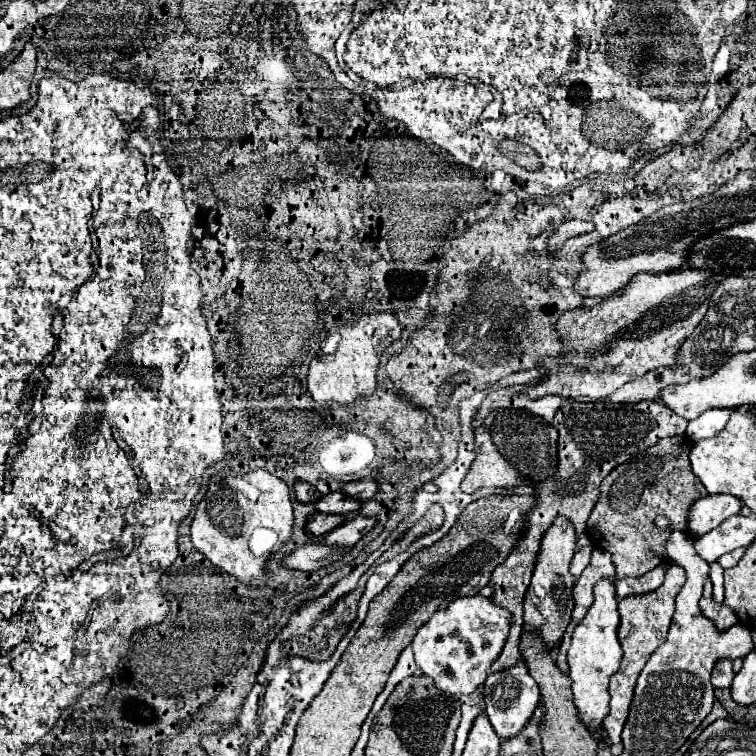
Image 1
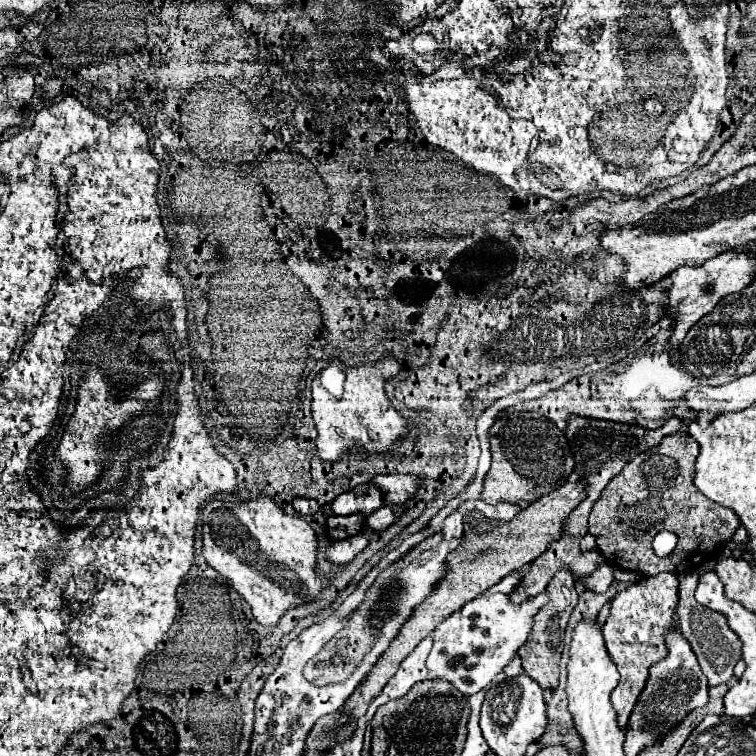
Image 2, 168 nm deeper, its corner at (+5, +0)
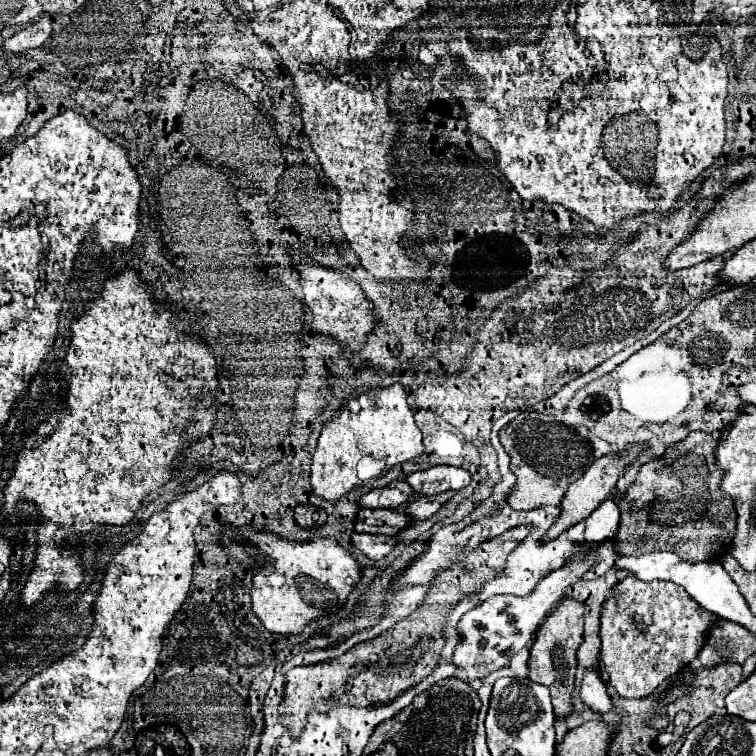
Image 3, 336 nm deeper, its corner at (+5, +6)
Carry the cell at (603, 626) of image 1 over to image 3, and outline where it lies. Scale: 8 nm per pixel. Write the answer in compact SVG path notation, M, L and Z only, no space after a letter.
M586 672L584 674L580 698L586 706L590 706L592 710L596 710L600 714L604 714L612 708L612 702L608 696L608 686L606 686L602 674L598 674L598 672Z

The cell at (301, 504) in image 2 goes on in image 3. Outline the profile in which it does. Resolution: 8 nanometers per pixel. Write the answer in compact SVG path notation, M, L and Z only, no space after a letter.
M298 506L294 510L294 518L296 518L296 524L304 530L310 530L312 526L318 526L318 510L312 508L312 506Z

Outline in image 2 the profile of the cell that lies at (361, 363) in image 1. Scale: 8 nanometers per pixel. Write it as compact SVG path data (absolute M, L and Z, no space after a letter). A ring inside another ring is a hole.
M386 354L378 362L346 368L346 382L344 382L344 364L340 360L330 360L328 366L318 374L322 384L318 376L314 378L312 418L318 428L316 446L322 460L330 460L330 462L338 460L356 442L360 442L360 446L364 446L368 452L384 452L390 450L402 436L406 436L404 418L398 414L396 408L392 408L390 400L384 394L384 380L396 376L398 370L400 370L398 360L392 354ZM340 394L342 398L336 398Z

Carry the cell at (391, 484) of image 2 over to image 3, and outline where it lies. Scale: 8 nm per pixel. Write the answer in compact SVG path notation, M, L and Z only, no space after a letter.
M434 466L424 472L414 472L406 478L406 482L418 494L442 494L446 490L460 490L472 482L472 476L454 466Z

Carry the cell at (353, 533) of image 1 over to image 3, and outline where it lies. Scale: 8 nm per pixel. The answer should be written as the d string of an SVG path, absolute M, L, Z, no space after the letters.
M444 492L444 494L438 494L438 496L420 496L416 500L412 500L408 506L406 506L406 512L412 516L412 518L420 518L420 520L426 520L430 516L434 516L456 492Z

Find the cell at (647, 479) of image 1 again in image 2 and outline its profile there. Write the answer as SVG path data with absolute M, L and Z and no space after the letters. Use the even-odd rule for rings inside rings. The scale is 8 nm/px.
M682 430L638 454L606 484L590 512L588 532L596 538L598 550L614 568L632 570L642 576L654 576L664 570L684 574L688 570L698 570L704 562L722 554L724 542L734 536L740 520L730 508L710 502L696 490L696 456L698 442ZM660 530L670 530L678 536L678 544L670 554L672 566L654 554L652 540Z

